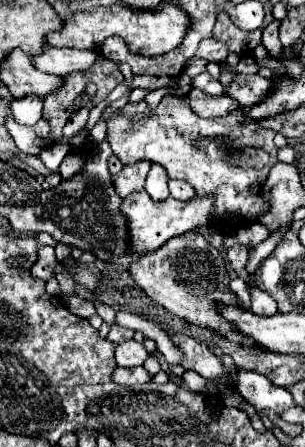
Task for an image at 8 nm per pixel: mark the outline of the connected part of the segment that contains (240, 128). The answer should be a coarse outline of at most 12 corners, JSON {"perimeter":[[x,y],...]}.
{"perimeter":[[186,96],[108,118],[122,164],[158,162],[214,196],[224,234],[268,212],[252,184],[272,130],[242,108],[202,118]]}

